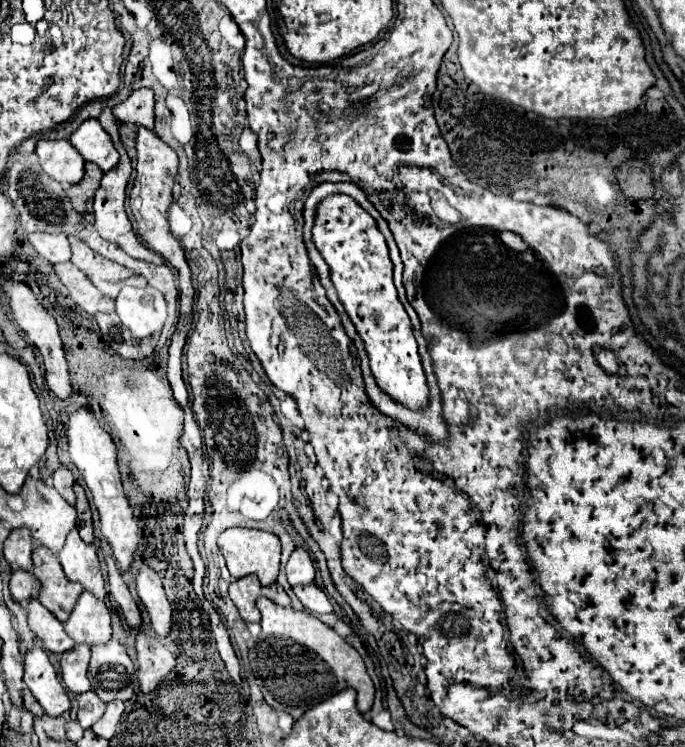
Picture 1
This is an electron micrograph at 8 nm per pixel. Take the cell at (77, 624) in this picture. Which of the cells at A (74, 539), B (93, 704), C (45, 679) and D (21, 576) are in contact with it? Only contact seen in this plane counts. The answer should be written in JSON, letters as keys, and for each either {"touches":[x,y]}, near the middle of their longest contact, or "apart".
{"A":{"touches":[94,595]},"B":"apart","C":"apart","D":"apart"}

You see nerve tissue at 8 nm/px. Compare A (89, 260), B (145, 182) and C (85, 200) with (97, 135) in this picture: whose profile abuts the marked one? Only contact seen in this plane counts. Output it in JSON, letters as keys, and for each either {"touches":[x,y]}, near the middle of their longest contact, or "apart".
{"A":"apart","B":"apart","C":{"touches":[96,166]}}

